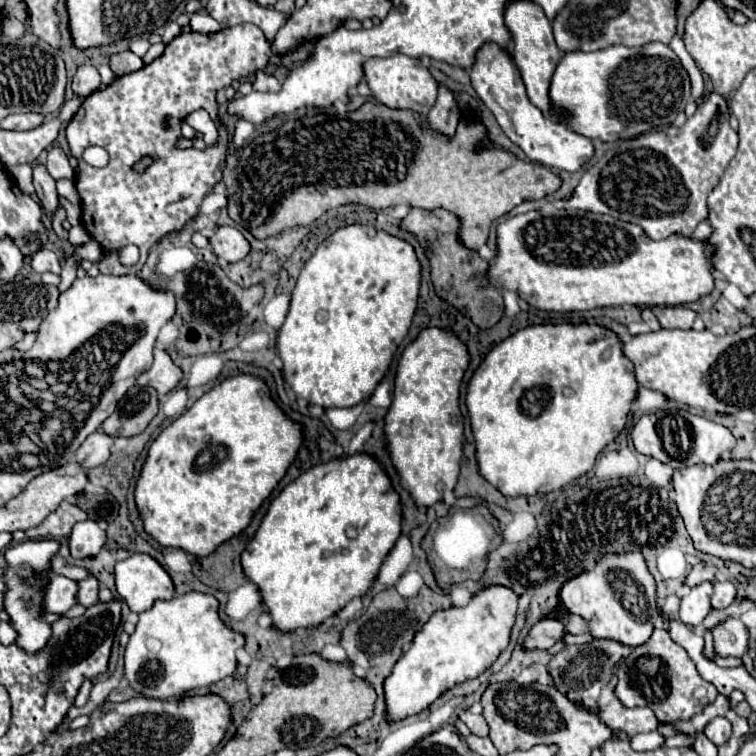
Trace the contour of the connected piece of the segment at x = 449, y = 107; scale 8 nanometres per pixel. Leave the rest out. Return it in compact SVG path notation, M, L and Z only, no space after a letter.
M440 85L440 93L438 93L438 99L436 99L436 105L426 115L426 123L436 133L452 139L458 121L460 121L460 107L456 103L456 97L454 97L454 93L448 87Z

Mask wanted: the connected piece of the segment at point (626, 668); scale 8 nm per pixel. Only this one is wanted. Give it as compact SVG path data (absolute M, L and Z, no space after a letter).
M654 629L648 643L632 649L632 655L620 663L616 695L626 707L652 707L658 721L690 719L710 705L718 691L710 681L704 681L688 653L670 639L664 629Z

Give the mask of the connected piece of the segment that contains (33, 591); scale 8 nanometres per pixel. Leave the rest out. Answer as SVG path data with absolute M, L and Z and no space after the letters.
M38 539L38 541L24 541L20 545L14 545L6 551L6 561L8 561L8 569L4 573L4 581L8 585L4 603L6 603L6 611L12 617L12 627L18 631L18 639L16 643L20 643L20 647L24 647L26 651L34 653L40 651L50 637L50 625L40 621L40 587L44 587L46 583L46 571L50 569L50 559L56 555L58 551L58 543L54 539Z

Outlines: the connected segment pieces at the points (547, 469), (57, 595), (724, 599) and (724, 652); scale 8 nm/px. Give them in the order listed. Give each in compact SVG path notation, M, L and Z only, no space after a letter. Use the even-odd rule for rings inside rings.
M562 323L562 325L534 325L534 327L526 327L526 329L516 331L514 335L510 335L508 339L498 343L486 355L486 359L474 371L474 375L472 375L472 379L468 381L468 387L466 387L466 407L468 407L470 427L472 427L472 435L474 435L474 443L476 443L478 473L506 497L544 495L544 493L550 493L550 491L556 491L556 489L568 485L570 481L586 475L594 467L596 455L620 435L620 431L626 425L632 401L636 399L636 391L638 391L638 383L636 383L636 377L634 377L632 361L628 357L624 357L620 339L612 331L608 331L604 327L598 327L598 325L588 325L588 323L580 323L580 325L568 325L568 323ZM564 387L572 389L574 395L564 395L562 393Z
M50 575L42 591L42 609L46 613L64 615L72 605L76 605L76 581L62 575Z
M730 581L714 583L714 595L712 595L714 609L726 609L734 599L736 599L736 587Z
M728 619L712 629L714 647L722 657L742 657L748 651L748 629L740 619Z

